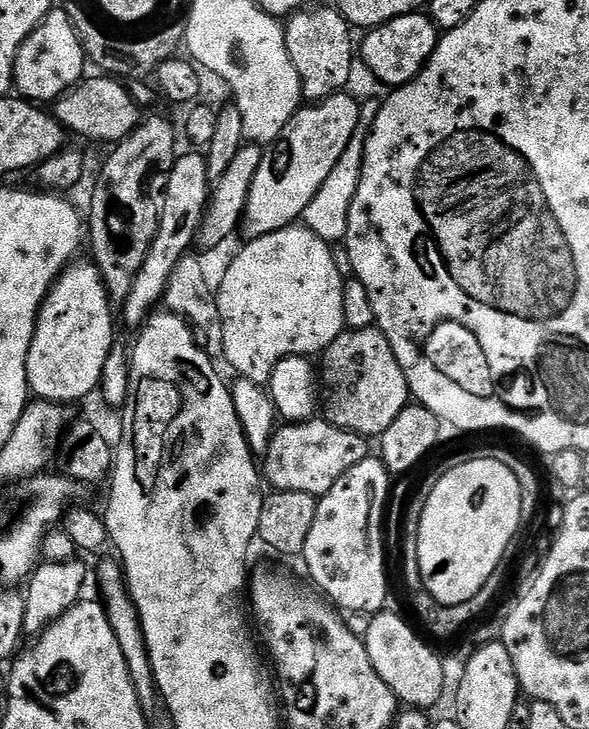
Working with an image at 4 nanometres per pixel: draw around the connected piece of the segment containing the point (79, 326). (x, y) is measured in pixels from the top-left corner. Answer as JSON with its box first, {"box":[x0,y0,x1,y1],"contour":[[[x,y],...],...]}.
{"box":[26,263,114,406],"contour":[[[80,263],[69,264],[49,288],[48,297],[40,307],[26,362],[31,395],[61,406],[84,400],[99,389],[102,366],[106,366],[106,354],[110,354],[114,343],[114,309],[108,301],[104,279],[95,263]]]}

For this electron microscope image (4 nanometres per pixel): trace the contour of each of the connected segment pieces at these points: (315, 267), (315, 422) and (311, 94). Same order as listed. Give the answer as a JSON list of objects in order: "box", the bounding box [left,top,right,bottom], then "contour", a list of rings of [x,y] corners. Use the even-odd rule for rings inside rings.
[{"box":[215,222,346,386],"contour":[[[300,222],[289,224],[257,240],[249,240],[243,245],[231,263],[220,291],[215,293],[225,334],[223,359],[237,372],[237,377],[261,386],[267,385],[278,362],[287,356],[312,358],[315,352],[316,355],[323,354],[345,331],[342,294],[346,276],[340,273],[332,248],[329,241],[318,238],[318,234]]]},{"box":[262,418,369,497],"contour":[[[323,418],[303,420],[300,424],[285,423],[277,427],[267,452],[262,456],[262,476],[277,492],[302,490],[314,497],[326,495],[330,486],[358,462],[369,459],[369,441],[356,432],[347,432]]]},{"box":[284,6,354,101],"contour":[[[305,6],[287,17],[284,29],[286,50],[294,62],[294,70],[298,70],[300,95],[305,101],[325,100],[335,92],[345,91],[349,87],[347,84],[352,76],[352,56],[354,60],[352,35],[354,32],[348,21],[332,6]]]}]

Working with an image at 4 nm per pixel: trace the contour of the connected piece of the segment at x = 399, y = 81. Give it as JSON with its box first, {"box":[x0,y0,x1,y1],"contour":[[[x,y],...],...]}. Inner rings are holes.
{"box":[358,11,438,90],"contour":[[[419,11],[410,13],[408,16],[399,16],[390,22],[373,28],[367,33],[364,45],[359,45],[358,56],[364,59],[366,67],[372,71],[376,80],[389,84],[389,89],[395,90],[408,84],[420,73],[428,60],[434,54],[438,43],[438,29],[432,17],[421,14]]]}

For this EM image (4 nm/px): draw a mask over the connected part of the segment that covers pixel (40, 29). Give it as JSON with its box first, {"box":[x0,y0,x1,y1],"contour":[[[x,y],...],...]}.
{"box":[14,6,86,102],"contour":[[[57,6],[48,13],[47,18],[26,38],[26,42],[16,55],[16,74],[14,88],[23,99],[29,102],[55,102],[75,84],[85,79],[86,57],[78,34],[64,13]]]}

